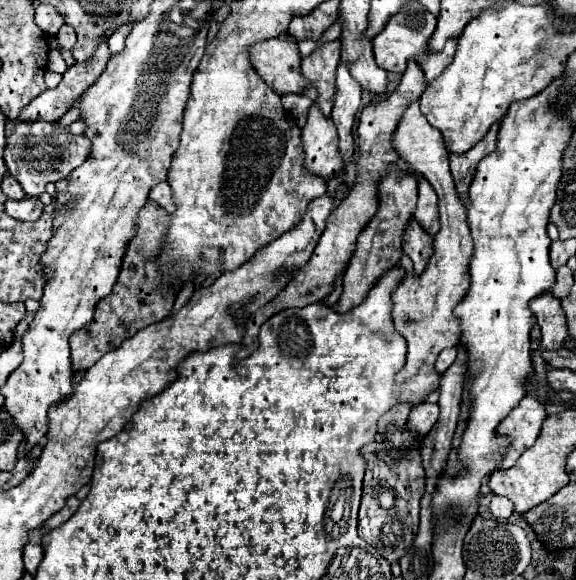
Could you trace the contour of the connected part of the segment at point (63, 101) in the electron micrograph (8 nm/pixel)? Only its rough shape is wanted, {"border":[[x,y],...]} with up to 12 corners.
{"border":[[103,42],[95,56],[77,62],[55,90],[43,92],[19,120],[57,122],[103,74],[109,52]]}

